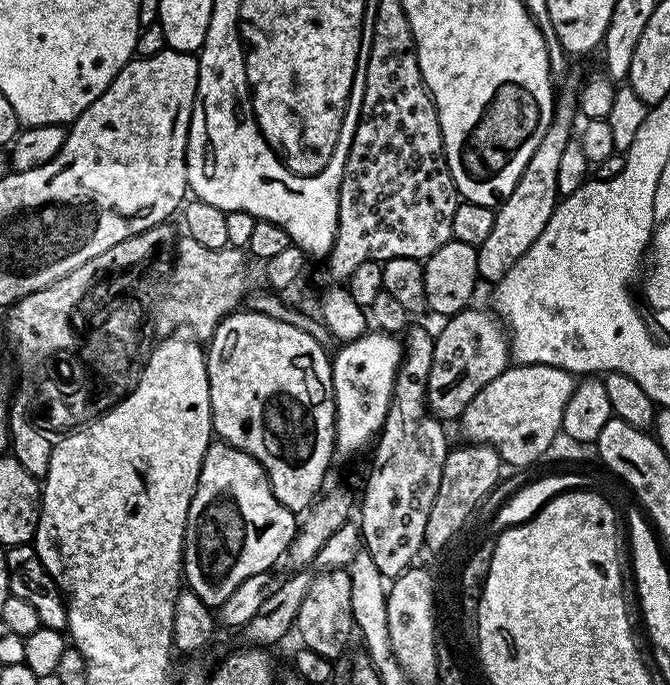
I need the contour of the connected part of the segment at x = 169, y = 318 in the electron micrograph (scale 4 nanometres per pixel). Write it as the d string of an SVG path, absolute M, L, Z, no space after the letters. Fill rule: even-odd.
M186 234L181 235L174 250L176 255L170 287L153 320L153 331L159 337L166 338L189 322L204 338L209 337L221 320L241 305L239 303L248 288L245 253L231 246L212 250L199 245Z

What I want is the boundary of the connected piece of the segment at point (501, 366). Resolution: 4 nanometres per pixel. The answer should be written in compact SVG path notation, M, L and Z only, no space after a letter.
M469 306L447 317L434 336L434 362L428 379L428 408L441 422L459 421L474 394L494 382L510 364L510 340L495 311Z

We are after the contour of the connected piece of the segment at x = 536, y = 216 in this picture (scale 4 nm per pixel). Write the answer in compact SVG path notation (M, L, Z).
M576 84L566 85L561 92L559 89L552 121L542 142L538 142L538 150L530 154L530 162L526 162L522 178L518 178L514 190L510 190L507 198L500 201L496 208L494 227L491 228L486 242L482 242L476 249L476 271L481 281L501 280L506 270L510 270L510 266L514 266L514 262L518 262L518 258L522 258L522 254L526 254L526 250L534 246L534 238L538 238L538 234L546 230L546 222L550 222L550 214L558 203L558 165L562 150L566 150L566 146L574 140L572 123L578 119L577 93Z

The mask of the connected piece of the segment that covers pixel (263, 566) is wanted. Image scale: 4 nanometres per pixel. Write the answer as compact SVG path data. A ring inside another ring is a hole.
M213 442L208 445L202 470L198 474L196 489L190 502L190 510L186 518L184 531L184 559L182 561L182 576L187 587L209 608L216 610L230 594L246 578L254 574L262 574L272 570L279 560L287 553L296 537L298 527L297 513L291 512L278 498L274 498L274 490L268 481L264 468L250 454L238 450L223 442Z

